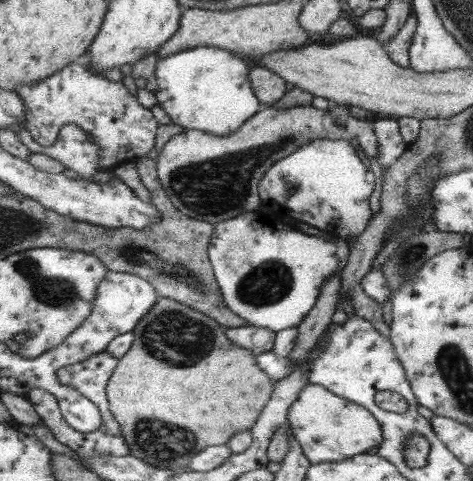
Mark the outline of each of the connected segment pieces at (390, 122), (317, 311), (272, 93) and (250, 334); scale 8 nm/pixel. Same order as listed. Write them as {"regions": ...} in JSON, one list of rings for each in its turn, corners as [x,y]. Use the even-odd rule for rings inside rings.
{"regions":[[[[381,119],[373,123],[373,129],[378,139],[378,150],[377,150],[377,162],[380,162],[380,166],[383,168],[383,175],[384,175],[384,168],[390,166],[395,160],[398,160],[399,156],[402,156],[402,153],[406,150],[408,144],[404,143],[402,139],[402,135],[400,135],[400,125],[398,125],[397,119]]],[[[336,273],[320,288],[318,301],[315,302],[314,308],[297,326],[298,334],[293,344],[294,348],[289,354],[289,358],[293,362],[301,360],[309,350],[313,350],[328,325],[333,322],[333,315],[339,308],[341,301],[339,298],[341,286],[340,273]]],[[[250,66],[249,79],[252,90],[263,107],[272,106],[290,87],[281,76],[266,67]]],[[[246,325],[238,328],[227,328],[225,335],[238,346],[250,350],[254,355],[273,349],[276,333],[267,328]]]]}

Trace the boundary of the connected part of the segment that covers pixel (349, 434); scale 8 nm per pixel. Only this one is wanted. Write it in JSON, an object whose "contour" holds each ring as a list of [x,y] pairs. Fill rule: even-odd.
{"contour":[[[306,384],[290,405],[287,422],[311,464],[343,461],[379,446],[383,439],[381,426],[369,410],[318,384]]]}

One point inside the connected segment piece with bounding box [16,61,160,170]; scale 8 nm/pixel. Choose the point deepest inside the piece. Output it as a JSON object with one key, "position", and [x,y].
{"position":[123,129]}

